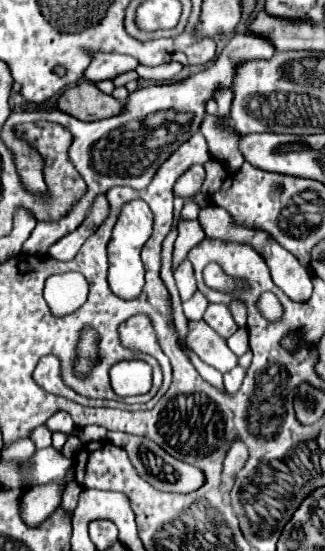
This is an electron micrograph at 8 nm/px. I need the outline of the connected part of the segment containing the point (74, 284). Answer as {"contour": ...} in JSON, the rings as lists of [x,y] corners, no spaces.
{"contour":[[[80,272],[54,274],[46,280],[43,296],[55,316],[66,316],[86,302],[88,282]]]}

